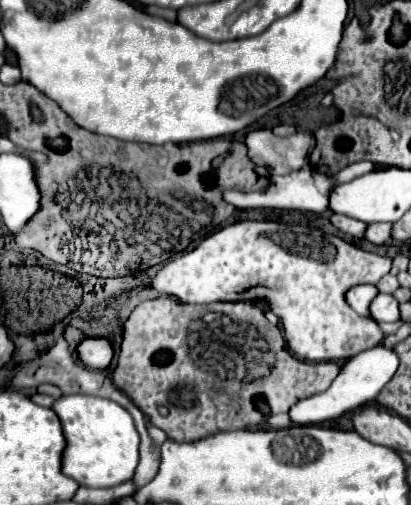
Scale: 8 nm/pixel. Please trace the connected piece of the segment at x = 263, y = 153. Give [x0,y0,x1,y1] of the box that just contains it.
[246,128,316,174]

